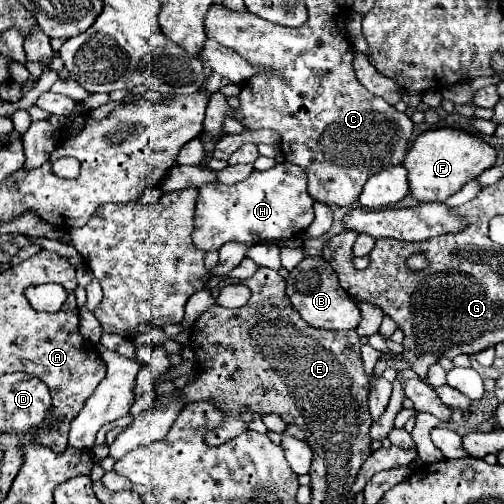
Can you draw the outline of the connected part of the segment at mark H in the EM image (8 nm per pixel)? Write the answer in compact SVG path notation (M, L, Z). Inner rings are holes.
M292 163L274 165L268 171L252 171L236 185L208 183L200 187L196 201L194 245L202 251L218 251L228 241L264 241L288 239L310 227L314 219L314 199L306 191L306 175Z

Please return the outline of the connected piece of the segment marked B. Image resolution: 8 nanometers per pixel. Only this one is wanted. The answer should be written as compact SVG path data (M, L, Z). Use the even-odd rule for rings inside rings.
M306 257L288 279L286 295L290 297L296 311L302 315L306 323L318 329L356 329L360 323L360 309L350 299L350 295L340 287L338 277L332 267L328 267L328 261L322 257Z

